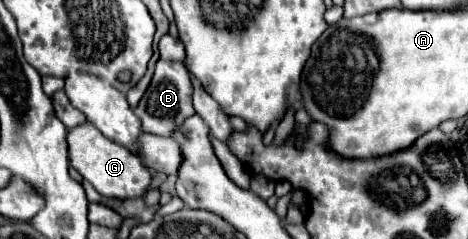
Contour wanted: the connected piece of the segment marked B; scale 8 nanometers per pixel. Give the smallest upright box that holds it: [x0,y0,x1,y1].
[134,59,194,137]

